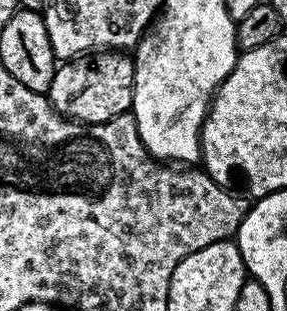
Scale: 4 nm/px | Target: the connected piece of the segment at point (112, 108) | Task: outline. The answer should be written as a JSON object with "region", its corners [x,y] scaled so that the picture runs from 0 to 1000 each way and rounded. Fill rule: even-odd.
{"region":[[[345,161],[209,203],[185,238],[171,318],[178,338],[237,386],[348,399],[453,350],[467,286],[467,190],[429,161]]]}

